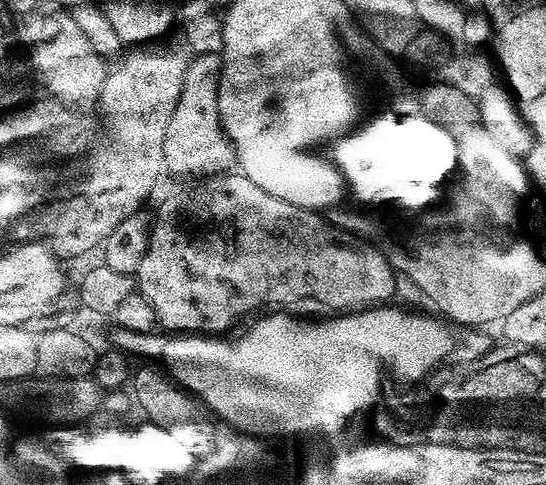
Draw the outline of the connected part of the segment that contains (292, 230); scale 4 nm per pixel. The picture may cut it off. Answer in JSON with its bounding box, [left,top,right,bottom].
[137,173,397,333]

